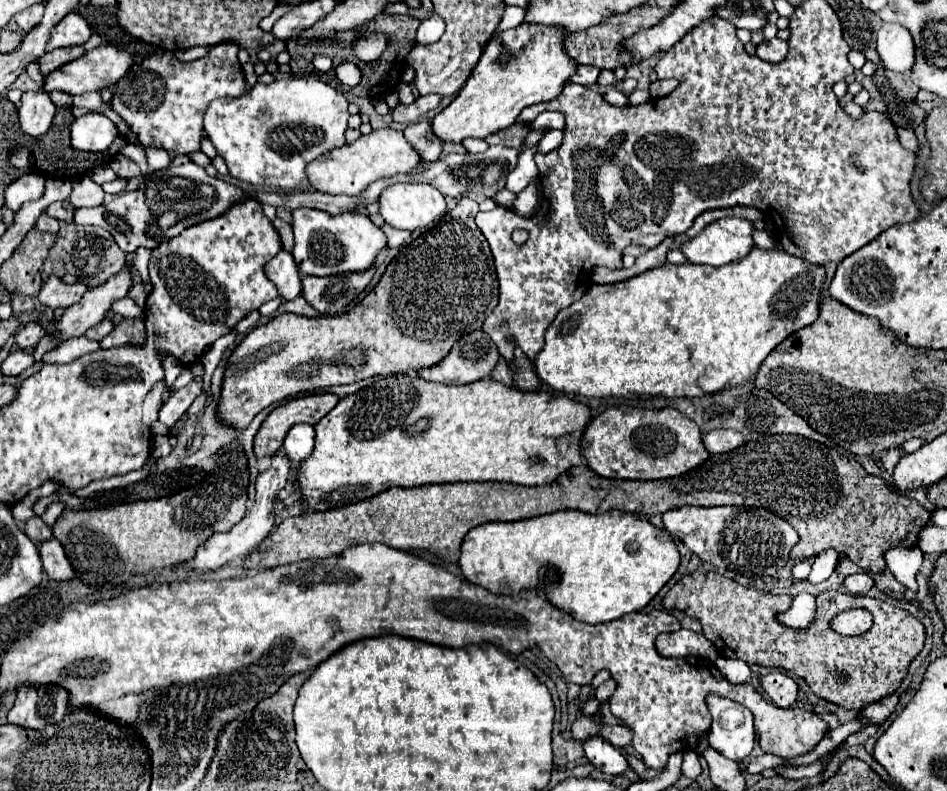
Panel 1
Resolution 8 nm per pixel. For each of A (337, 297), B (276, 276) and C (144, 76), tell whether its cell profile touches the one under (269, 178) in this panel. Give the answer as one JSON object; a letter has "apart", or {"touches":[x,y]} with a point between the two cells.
{"A":"apart","B":"apart","C":{"touches":[216,99]}}

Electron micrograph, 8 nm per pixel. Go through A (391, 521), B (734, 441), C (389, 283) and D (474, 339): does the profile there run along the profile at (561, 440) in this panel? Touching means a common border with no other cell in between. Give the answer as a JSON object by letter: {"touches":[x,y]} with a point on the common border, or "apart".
{"A":{"touches":[447,483]},"B":"apart","C":{"touches":[396,373]},"D":{"touches":[449,384]}}

